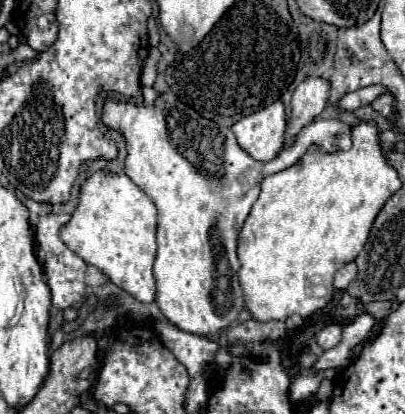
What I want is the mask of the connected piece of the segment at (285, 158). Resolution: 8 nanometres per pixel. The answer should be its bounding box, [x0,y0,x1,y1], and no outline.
[103,90,351,336]

